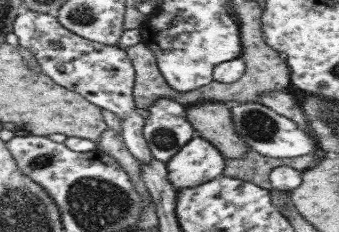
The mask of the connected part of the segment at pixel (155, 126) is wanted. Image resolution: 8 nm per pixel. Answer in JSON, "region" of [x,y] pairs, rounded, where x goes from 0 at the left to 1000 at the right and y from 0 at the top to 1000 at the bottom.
{"region":[[[466,427],[434,474],[422,586],[451,685],[496,703],[563,608],[575,556],[549,517],[549,466],[507,427]]]}

